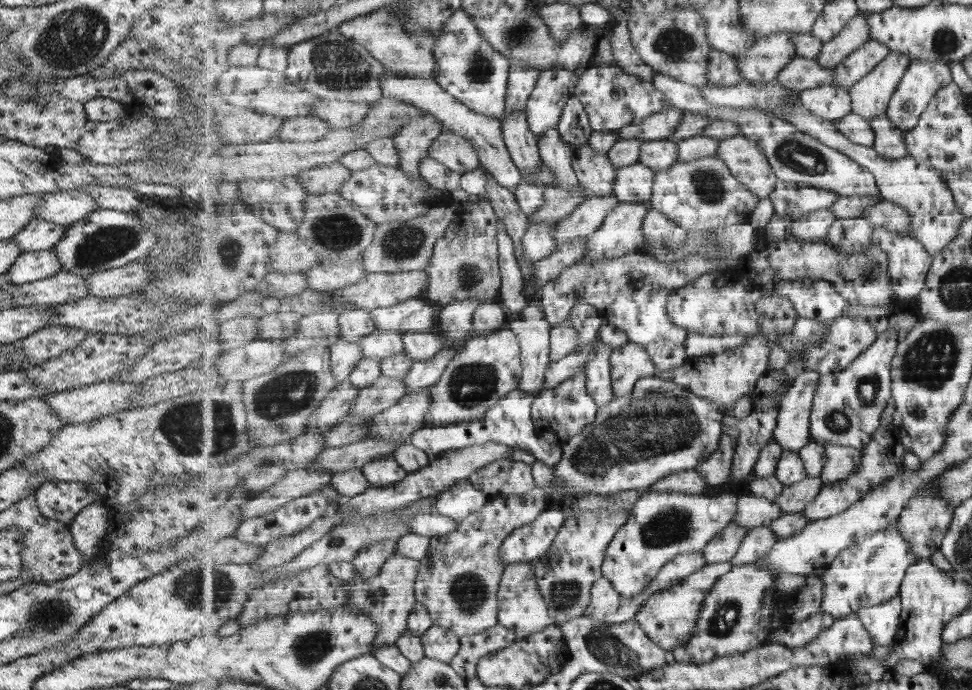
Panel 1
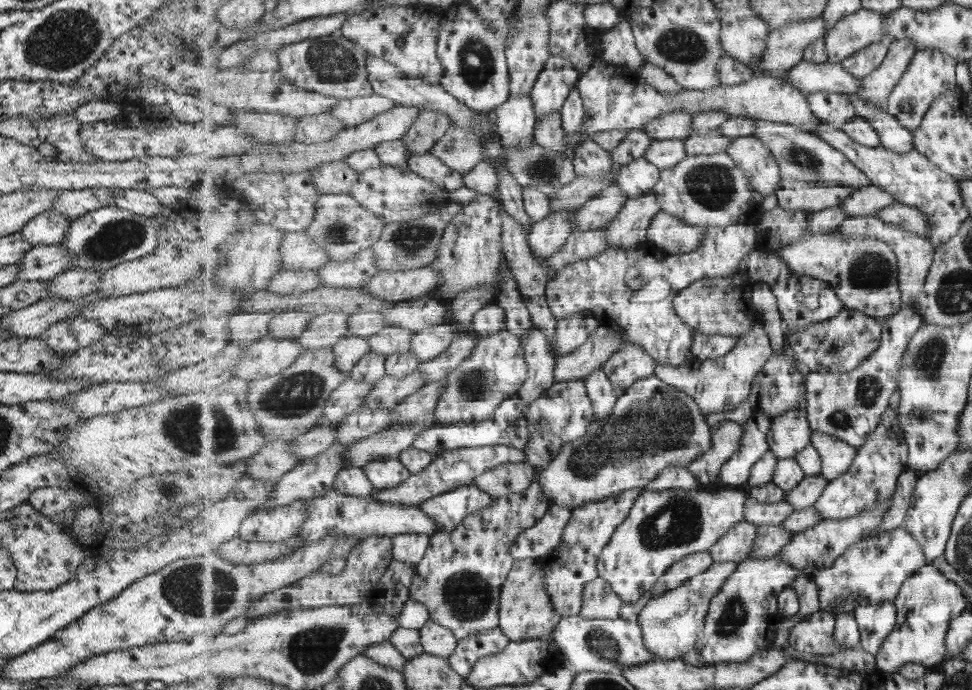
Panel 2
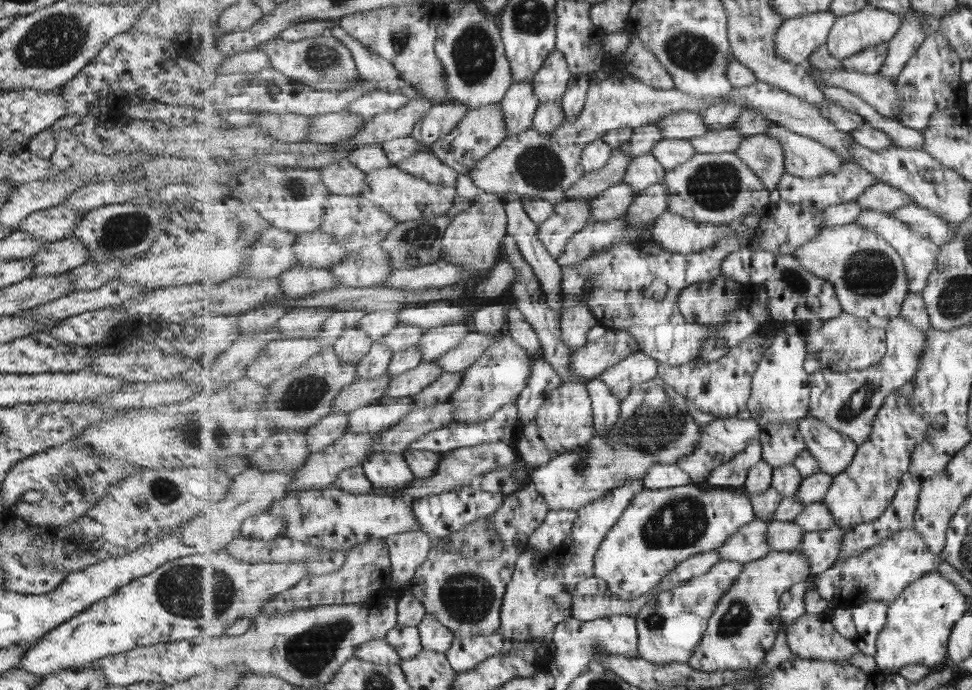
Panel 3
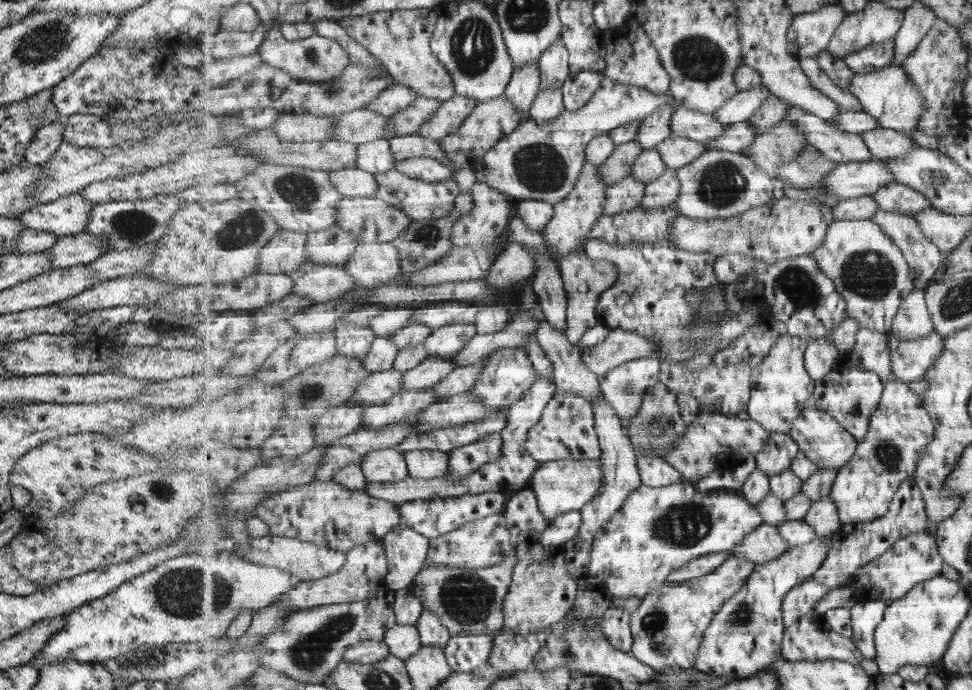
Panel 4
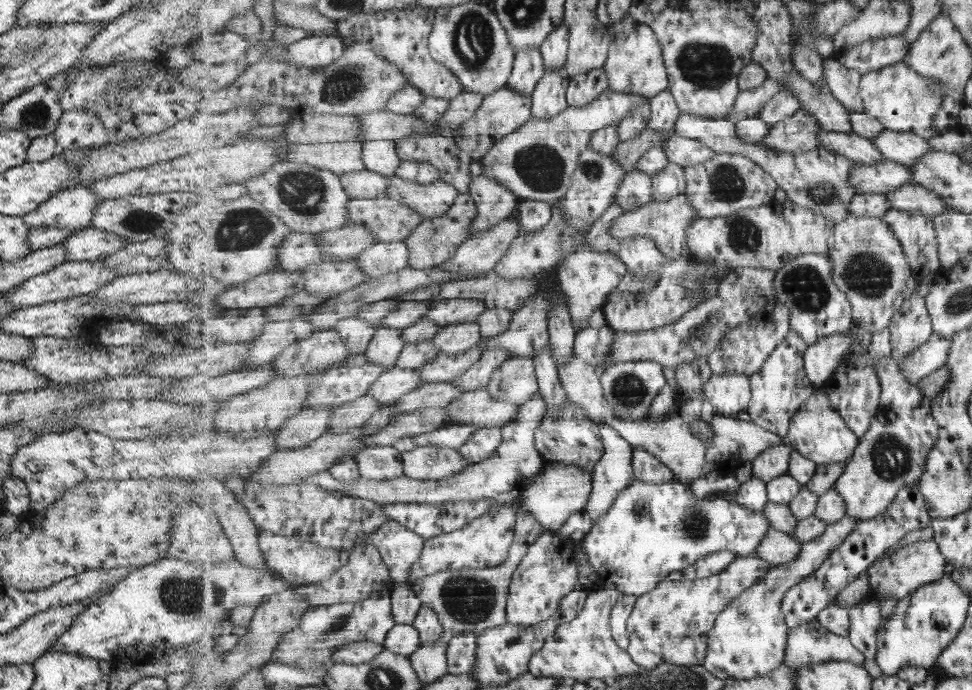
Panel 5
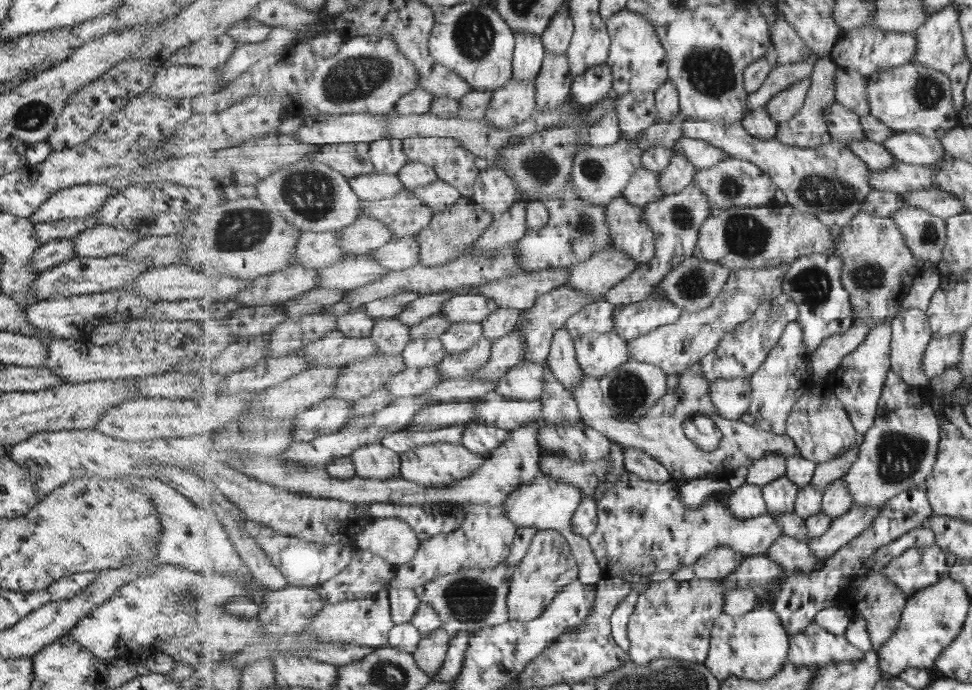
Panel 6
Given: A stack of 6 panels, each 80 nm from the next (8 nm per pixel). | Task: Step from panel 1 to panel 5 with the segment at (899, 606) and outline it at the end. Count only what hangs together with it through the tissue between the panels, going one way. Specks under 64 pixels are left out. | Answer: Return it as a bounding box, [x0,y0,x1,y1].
[850,599,881,660]

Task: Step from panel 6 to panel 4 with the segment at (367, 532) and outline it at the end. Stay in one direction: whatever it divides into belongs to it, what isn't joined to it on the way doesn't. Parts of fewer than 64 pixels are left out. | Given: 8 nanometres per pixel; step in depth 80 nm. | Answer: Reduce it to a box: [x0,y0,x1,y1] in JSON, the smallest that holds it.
[380,524,431,591]

